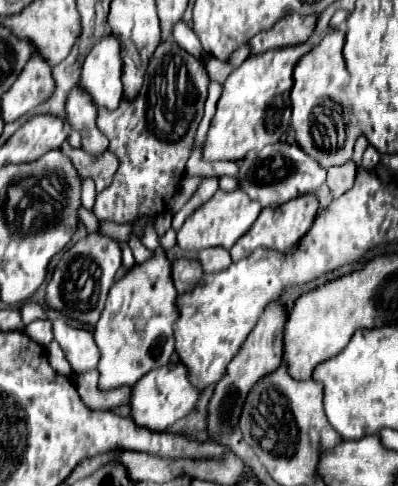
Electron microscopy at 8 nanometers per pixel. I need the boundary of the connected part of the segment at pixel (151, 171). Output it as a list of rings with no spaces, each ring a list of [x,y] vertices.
[[[166,40],[160,42],[150,60],[138,96],[134,100],[122,100],[116,110],[98,110],[98,128],[110,140],[108,150],[120,160],[120,168],[112,184],[96,194],[96,218],[128,224],[142,214],[156,216],[166,210],[184,176],[184,164],[204,116],[208,84],[206,66],[184,52],[174,40]]]

